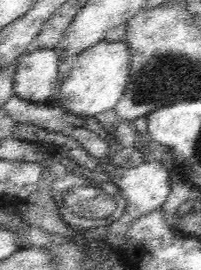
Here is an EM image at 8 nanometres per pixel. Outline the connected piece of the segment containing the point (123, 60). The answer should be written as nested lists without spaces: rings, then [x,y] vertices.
[[[98,41],[96,45],[73,56],[70,73],[58,84],[55,98],[48,102],[49,105],[64,106],[66,111],[82,115],[96,115],[112,109],[126,89],[130,62],[131,55],[125,41]]]

